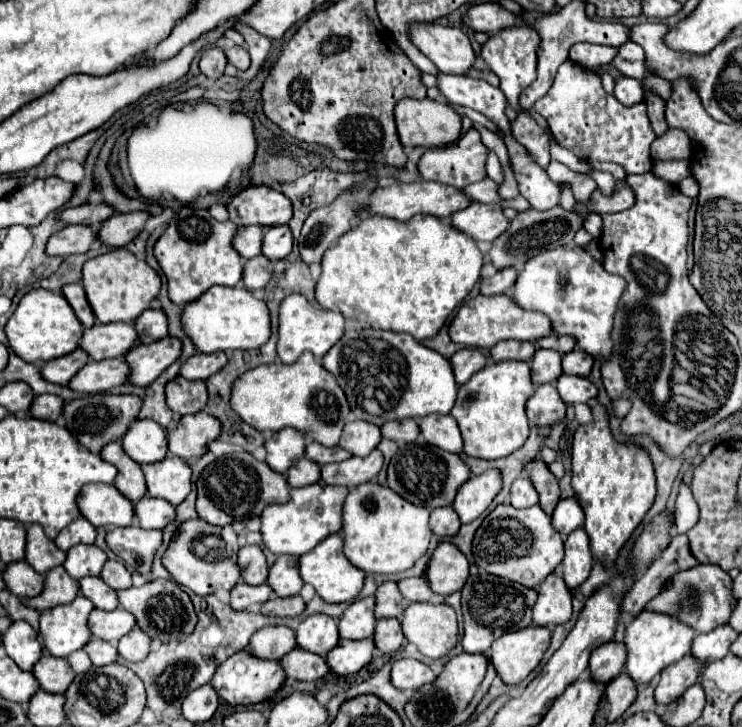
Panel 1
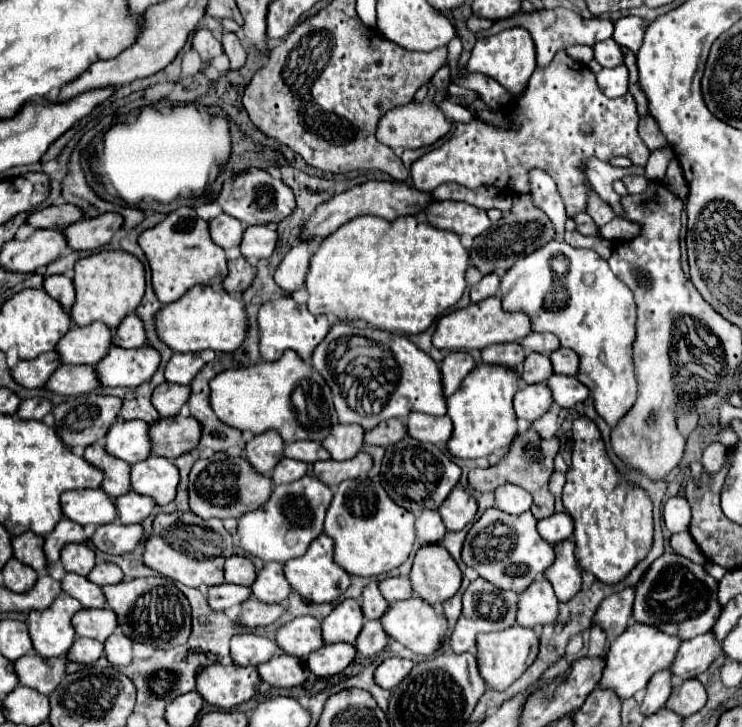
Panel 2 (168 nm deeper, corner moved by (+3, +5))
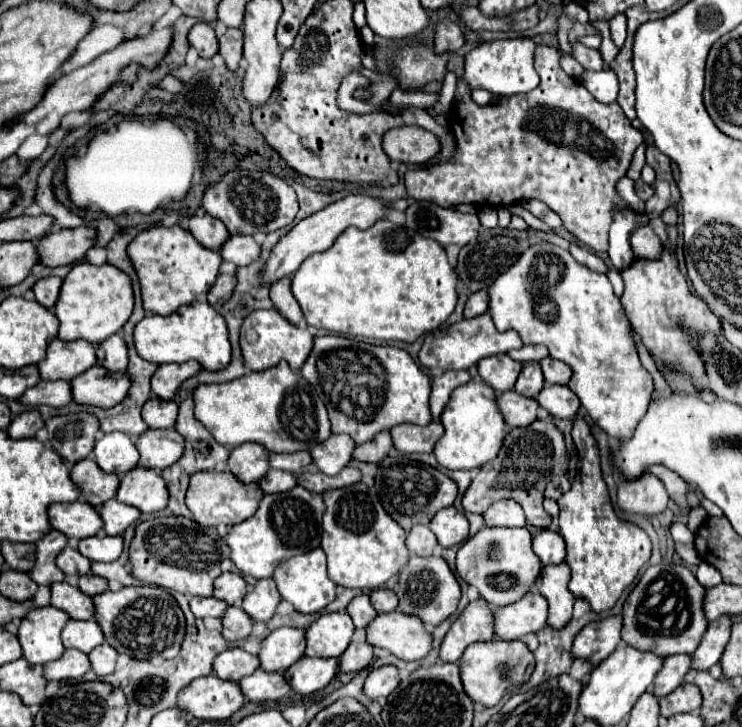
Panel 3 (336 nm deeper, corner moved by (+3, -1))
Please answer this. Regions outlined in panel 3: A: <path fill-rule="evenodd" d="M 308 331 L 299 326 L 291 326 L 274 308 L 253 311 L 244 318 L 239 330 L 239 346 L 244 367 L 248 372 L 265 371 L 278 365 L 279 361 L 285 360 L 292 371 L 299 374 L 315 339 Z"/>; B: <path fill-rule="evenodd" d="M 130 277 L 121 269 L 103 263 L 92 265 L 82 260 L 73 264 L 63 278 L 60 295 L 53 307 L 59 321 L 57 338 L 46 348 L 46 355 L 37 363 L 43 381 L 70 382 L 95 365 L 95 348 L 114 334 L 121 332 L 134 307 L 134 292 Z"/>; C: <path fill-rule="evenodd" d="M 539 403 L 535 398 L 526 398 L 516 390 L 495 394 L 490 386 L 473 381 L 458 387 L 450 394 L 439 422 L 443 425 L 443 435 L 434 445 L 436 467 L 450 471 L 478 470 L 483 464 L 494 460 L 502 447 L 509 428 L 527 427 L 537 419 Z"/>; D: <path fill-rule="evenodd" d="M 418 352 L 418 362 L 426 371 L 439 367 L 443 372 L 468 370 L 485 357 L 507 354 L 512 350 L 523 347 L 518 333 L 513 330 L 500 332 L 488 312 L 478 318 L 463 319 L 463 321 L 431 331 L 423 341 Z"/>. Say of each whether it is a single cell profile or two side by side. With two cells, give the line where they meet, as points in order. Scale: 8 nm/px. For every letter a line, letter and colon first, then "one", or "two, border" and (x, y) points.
A: one
B: two, border (57, 338), (62, 341), (73, 341), (81, 338), (95, 347)
C: two, border (497, 394), (495, 405), (508, 428)
D: one

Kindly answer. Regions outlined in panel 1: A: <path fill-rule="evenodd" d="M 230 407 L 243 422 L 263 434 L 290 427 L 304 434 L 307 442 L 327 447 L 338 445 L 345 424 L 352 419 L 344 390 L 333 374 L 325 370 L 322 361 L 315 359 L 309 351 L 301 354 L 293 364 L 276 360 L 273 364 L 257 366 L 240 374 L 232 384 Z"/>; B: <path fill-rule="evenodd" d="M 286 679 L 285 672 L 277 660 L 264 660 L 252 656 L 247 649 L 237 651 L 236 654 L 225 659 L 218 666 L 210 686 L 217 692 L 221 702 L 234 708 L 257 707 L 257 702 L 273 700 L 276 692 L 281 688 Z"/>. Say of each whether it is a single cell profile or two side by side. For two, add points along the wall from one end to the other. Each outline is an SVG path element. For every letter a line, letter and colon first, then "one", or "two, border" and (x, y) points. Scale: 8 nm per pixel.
A: one
B: one

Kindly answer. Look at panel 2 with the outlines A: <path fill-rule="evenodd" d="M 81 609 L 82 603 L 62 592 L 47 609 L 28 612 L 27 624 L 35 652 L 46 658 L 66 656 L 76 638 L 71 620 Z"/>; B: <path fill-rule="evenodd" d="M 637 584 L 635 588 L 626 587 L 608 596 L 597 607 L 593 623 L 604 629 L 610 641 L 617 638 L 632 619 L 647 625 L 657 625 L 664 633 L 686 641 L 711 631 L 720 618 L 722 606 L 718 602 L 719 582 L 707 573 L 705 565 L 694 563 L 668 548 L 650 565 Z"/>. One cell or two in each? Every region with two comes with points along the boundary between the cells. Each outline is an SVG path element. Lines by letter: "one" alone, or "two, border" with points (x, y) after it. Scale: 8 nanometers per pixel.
A: one
B: two, border (635, 587), (631, 611), (632, 618)

